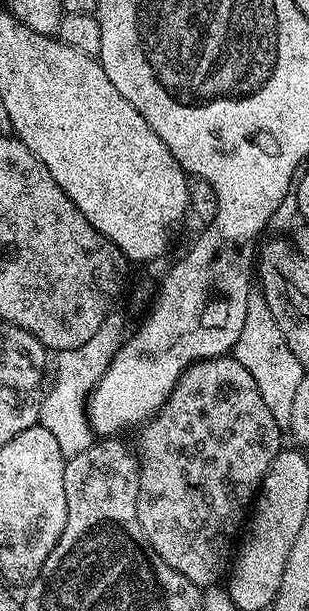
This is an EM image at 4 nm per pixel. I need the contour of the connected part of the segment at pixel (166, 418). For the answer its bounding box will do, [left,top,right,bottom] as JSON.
[134,354,282,585]

